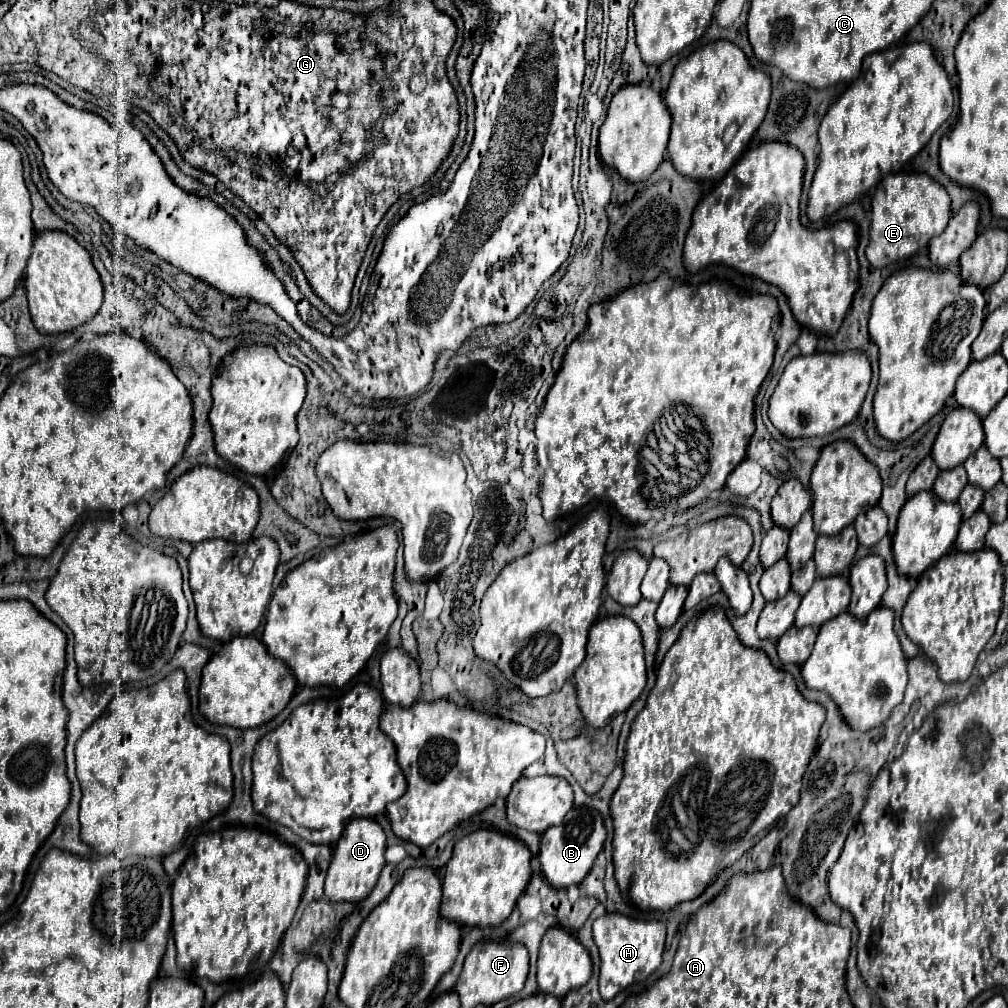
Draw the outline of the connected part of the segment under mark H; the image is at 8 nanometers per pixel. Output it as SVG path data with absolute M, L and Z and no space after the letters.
M606 914L594 922L594 942L600 950L600 996L612 1000L626 986L646 980L662 962L666 924L662 920L634 920L624 914Z

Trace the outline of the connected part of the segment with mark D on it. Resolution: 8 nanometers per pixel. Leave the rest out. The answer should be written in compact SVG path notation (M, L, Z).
M354 818L350 826L342 832L334 848L334 856L328 868L324 896L332 902L360 902L366 898L378 882L380 870L384 868L384 850L386 850L386 836L382 826L372 818Z

